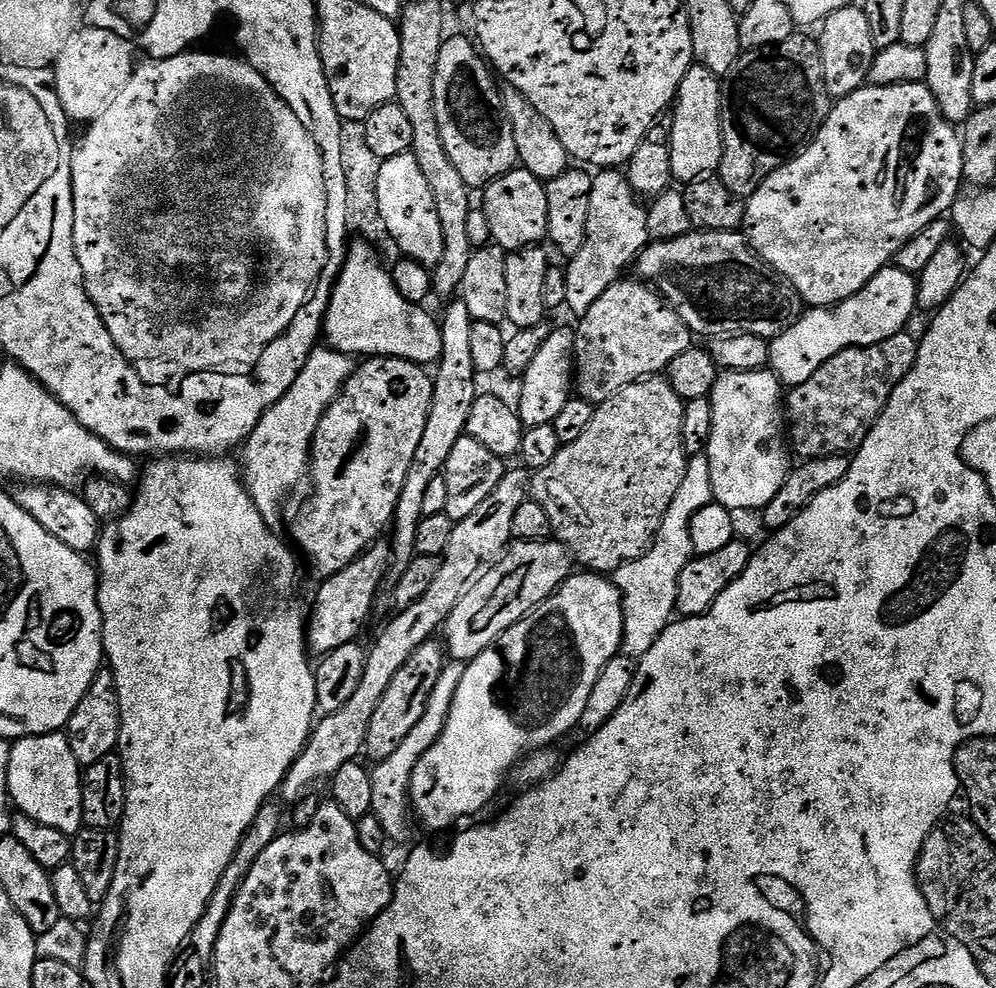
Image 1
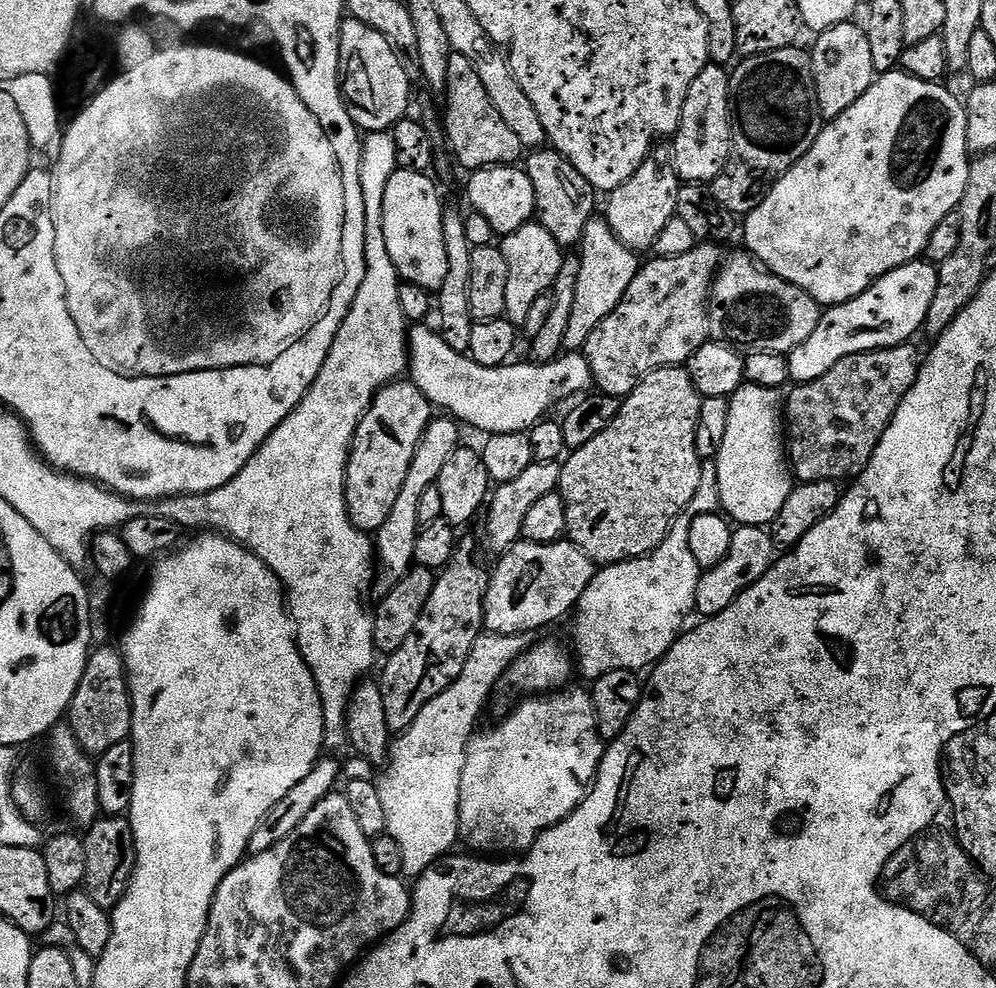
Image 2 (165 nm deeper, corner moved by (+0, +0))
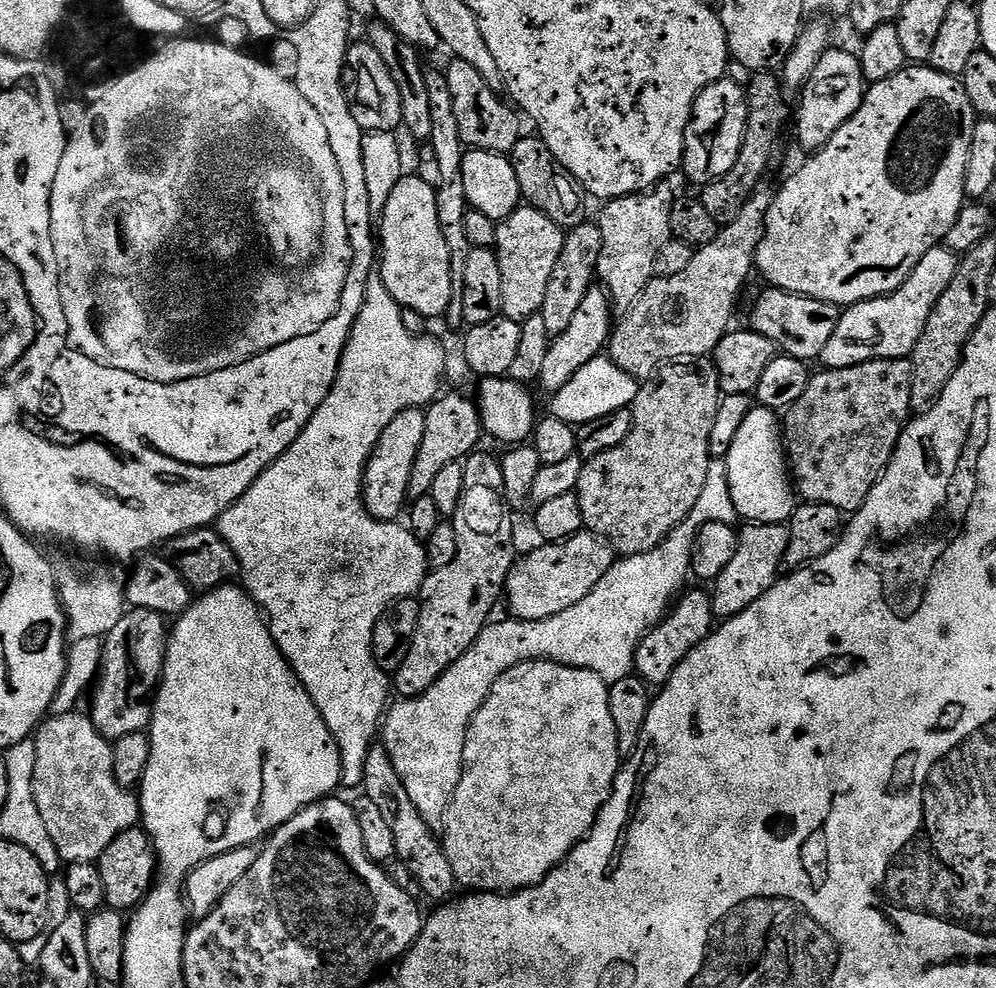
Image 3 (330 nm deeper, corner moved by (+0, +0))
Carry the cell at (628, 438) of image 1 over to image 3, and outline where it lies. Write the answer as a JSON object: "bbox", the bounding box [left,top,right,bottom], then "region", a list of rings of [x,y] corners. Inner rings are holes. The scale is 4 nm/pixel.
{"bbox":[575,362,722,557],"region":[[[692,362],[666,364],[651,380],[643,381],[631,407],[632,429],[626,442],[584,462],[575,494],[582,506],[585,529],[611,544],[621,557],[644,554],[660,545],[694,510],[694,502],[702,494],[708,461],[713,459],[710,429],[718,418],[722,393],[715,367],[708,362],[701,364],[701,368],[695,368]]]}

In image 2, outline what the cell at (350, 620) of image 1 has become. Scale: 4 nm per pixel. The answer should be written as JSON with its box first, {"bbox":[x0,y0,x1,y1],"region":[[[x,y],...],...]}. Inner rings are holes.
{"bbox":[374,414,461,597],"region":[[[440,414],[426,426],[422,438],[418,442],[418,450],[414,450],[414,458],[410,458],[410,470],[406,470],[406,482],[402,482],[402,490],[386,522],[374,533],[374,560],[378,571],[374,576],[374,592],[377,597],[390,594],[394,586],[414,566],[414,542],[418,542],[418,534],[422,527],[418,518],[418,505],[422,503],[422,494],[427,488],[436,486],[438,474],[442,474],[442,466],[454,450],[461,447],[461,425],[453,417]]]}

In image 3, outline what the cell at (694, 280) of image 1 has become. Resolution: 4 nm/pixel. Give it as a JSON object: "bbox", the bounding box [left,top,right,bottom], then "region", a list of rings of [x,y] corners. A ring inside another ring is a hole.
{"bbox":[751,286,841,362],"region":[[[768,286],[765,289],[752,308],[751,331],[762,334],[762,338],[770,338],[785,356],[805,362],[819,361],[822,350],[826,350],[826,342],[830,342],[838,327],[841,309],[830,302],[799,296],[781,288]]]}

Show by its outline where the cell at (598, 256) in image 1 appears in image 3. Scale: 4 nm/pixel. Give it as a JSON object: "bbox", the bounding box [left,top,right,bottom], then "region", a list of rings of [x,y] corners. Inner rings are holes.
{"bbox":[538,286,614,394],"region":[[[594,286],[586,294],[584,301],[580,303],[578,311],[570,322],[567,330],[562,330],[551,341],[551,348],[548,349],[546,358],[543,361],[542,372],[538,379],[539,386],[545,388],[548,394],[554,394],[586,366],[594,357],[601,355],[607,349],[608,338],[614,327],[614,309],[612,301],[609,300],[607,292],[599,286]]]}

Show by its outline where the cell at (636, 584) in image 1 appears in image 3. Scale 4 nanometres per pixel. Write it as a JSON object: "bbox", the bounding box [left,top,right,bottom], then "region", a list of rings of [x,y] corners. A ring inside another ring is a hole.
{"bbox":[382,458,737,830],"region":[[[713,458],[708,461],[706,482],[702,485],[702,494],[698,494],[698,502],[694,502],[694,510],[686,514],[683,522],[660,545],[644,554],[617,559],[610,566],[610,570],[602,574],[602,582],[598,582],[598,586],[594,586],[594,590],[590,590],[590,594],[586,594],[582,602],[562,610],[562,614],[554,614],[554,618],[507,618],[508,620],[500,620],[497,624],[496,621],[488,623],[482,634],[478,634],[474,646],[470,646],[470,650],[466,650],[466,654],[462,654],[462,658],[458,658],[458,662],[454,662],[454,666],[450,666],[450,670],[446,670],[446,674],[442,674],[442,678],[438,678],[438,682],[430,686],[430,690],[420,696],[397,699],[387,709],[382,721],[382,746],[390,754],[394,770],[398,770],[398,778],[402,778],[402,786],[406,786],[406,791],[410,794],[410,802],[418,806],[418,814],[422,814],[424,821],[433,830],[443,825],[444,818],[448,815],[448,804],[452,801],[464,769],[464,747],[470,722],[474,714],[478,714],[482,702],[486,702],[491,694],[494,682],[498,682],[498,678],[502,678],[506,670],[531,660],[549,660],[578,670],[590,670],[609,686],[633,675],[640,640],[668,613],[677,597],[685,591],[684,583],[690,580],[692,551],[698,530],[702,530],[702,526],[710,522],[735,525],[737,520],[734,498],[730,498],[727,459]]]}

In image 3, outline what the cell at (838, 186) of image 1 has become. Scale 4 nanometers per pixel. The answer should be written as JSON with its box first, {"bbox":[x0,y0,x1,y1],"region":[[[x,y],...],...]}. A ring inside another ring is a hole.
{"bbox":[755,66,977,306],"region":[[[905,66],[898,74],[894,74],[894,78],[886,78],[886,82],[871,85],[864,93],[860,109],[840,127],[838,134],[834,134],[834,138],[830,138],[830,142],[826,142],[826,146],[820,151],[811,153],[807,157],[808,161],[780,189],[775,189],[772,205],[766,214],[764,237],[756,251],[755,271],[761,272],[773,288],[837,306],[851,306],[863,300],[889,296],[891,292],[901,288],[908,281],[914,266],[918,266],[918,262],[926,258],[931,248],[944,241],[950,226],[954,226],[954,218],[958,218],[960,209],[966,203],[964,179],[970,158],[970,138],[974,138],[977,119],[974,106],[970,98],[966,98],[966,90],[959,79],[937,72],[931,66]]]}

